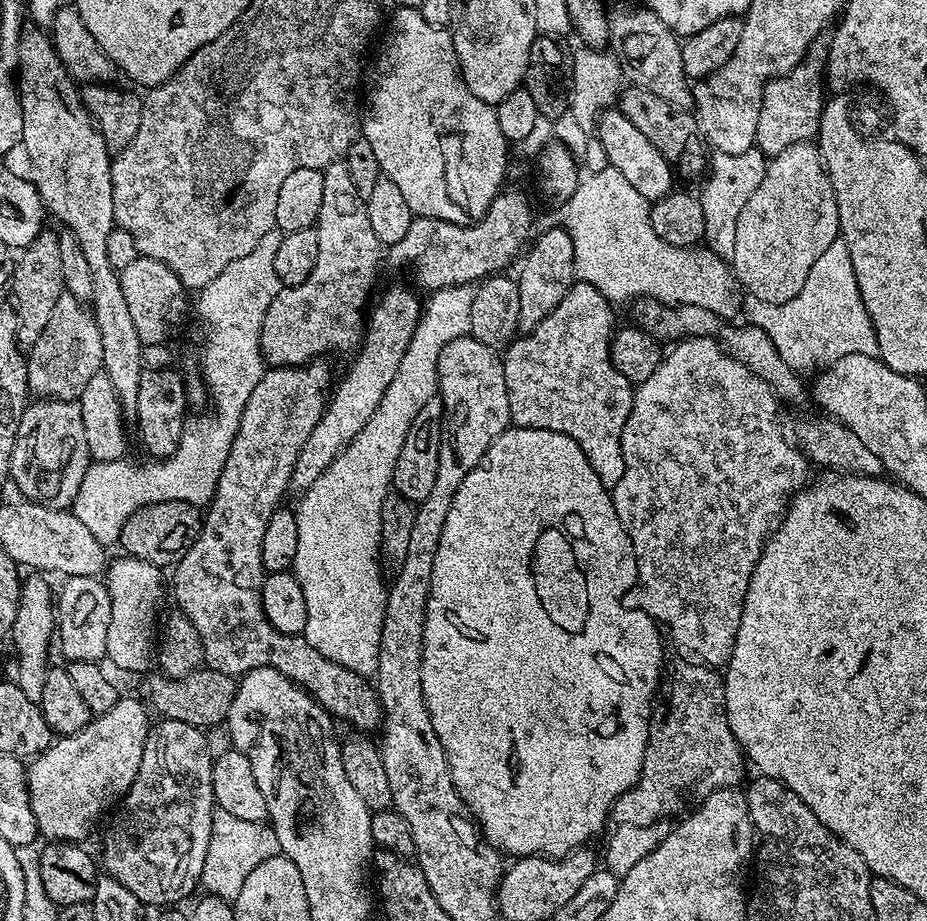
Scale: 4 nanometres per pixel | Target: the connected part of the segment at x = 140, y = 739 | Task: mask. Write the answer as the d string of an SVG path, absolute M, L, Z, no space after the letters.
M121 695L110 710L99 713L82 730L53 739L52 745L31 761L26 772L28 797L45 841L84 842L96 819L126 796L138 774L150 727L149 709L143 699L133 696Z

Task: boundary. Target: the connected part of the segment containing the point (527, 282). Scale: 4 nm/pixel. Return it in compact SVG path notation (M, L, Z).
M562 227L548 228L536 240L532 249L523 253L524 265L520 268L520 276L516 280L518 286L518 314L520 315L519 331L527 334L532 331L566 294L568 287L574 282L574 244L570 242L570 234Z

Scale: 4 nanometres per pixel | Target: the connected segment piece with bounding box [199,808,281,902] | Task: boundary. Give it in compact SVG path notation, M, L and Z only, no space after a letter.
M216 808L213 814L213 829L210 830L210 844L206 851L205 866L199 887L207 895L217 896L229 902L242 894L242 885L246 877L254 871L258 862L266 862L266 858L281 855L278 838L271 824L267 822L245 822L242 818L234 818L234 814L226 814L226 810Z

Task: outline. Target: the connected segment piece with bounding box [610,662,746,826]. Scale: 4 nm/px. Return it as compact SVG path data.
M676 662L669 672L667 669L662 700L663 696L664 704L657 703L653 707L652 718L648 722L648 741L640 780L614 802L610 817L613 825L650 826L660 820L673 818L672 816L679 817L695 809L719 788L737 787L741 783L739 780L744 776L746 757L730 730L728 715L724 713L724 677L717 669L707 668L705 664Z

